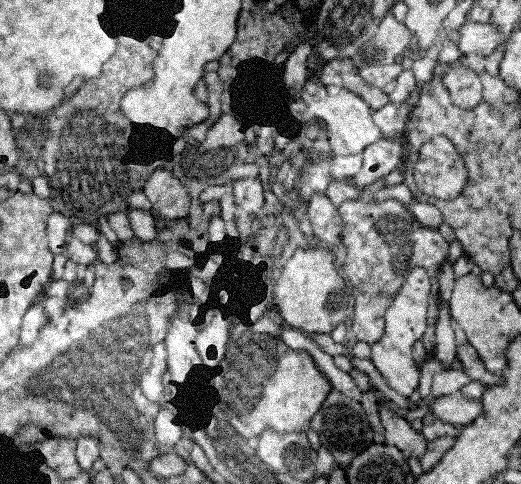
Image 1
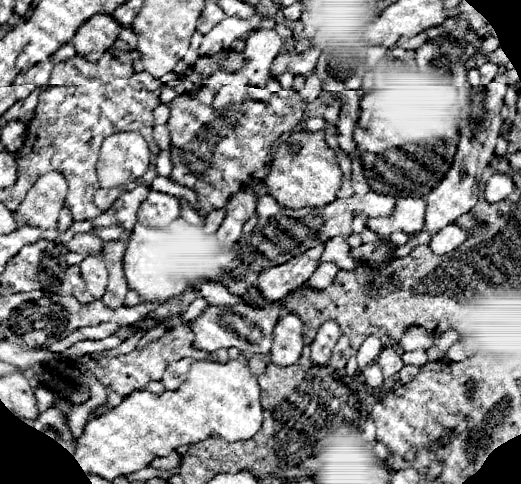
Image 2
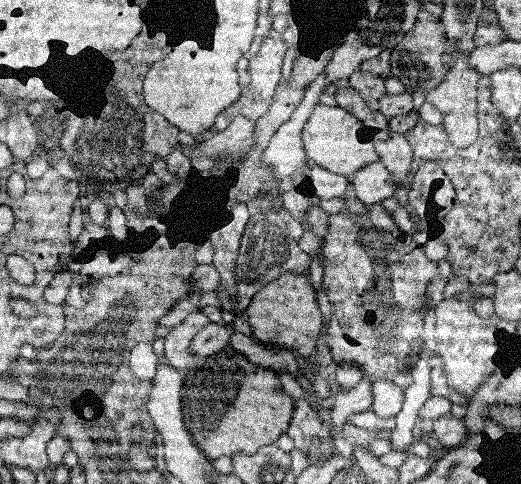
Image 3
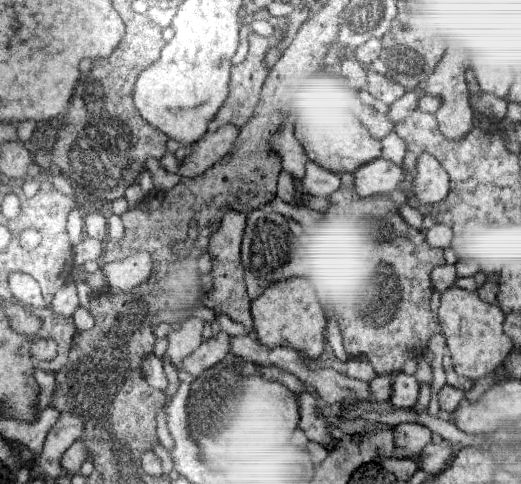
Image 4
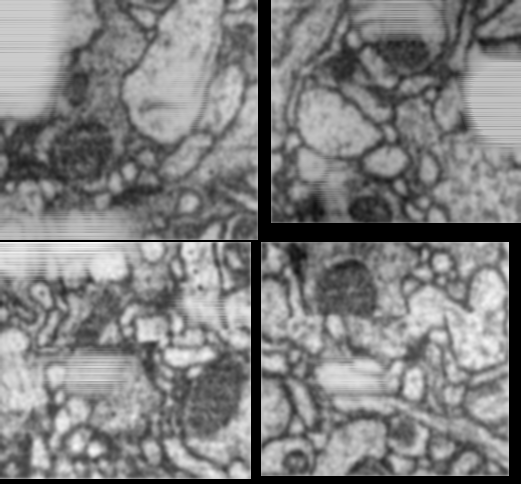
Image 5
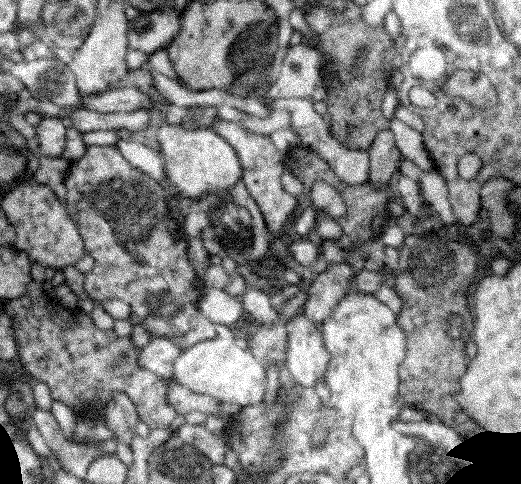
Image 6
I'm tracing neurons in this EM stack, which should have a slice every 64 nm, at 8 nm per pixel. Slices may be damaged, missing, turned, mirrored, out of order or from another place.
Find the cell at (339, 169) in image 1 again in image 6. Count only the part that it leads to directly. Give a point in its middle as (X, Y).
(219, 307)

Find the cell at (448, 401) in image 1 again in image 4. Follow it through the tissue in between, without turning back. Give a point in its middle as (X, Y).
(505, 403)

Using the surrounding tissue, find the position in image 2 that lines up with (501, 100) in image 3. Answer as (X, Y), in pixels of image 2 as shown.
(6, 176)

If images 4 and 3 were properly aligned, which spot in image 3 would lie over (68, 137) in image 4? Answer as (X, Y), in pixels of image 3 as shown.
(76, 124)

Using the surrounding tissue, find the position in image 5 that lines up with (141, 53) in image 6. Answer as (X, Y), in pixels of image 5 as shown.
(309, 437)

